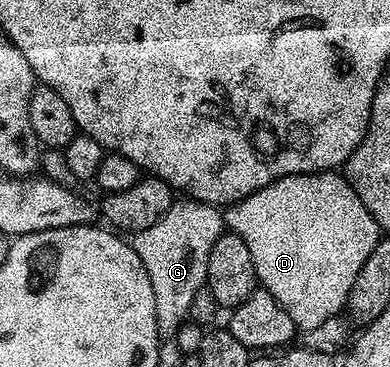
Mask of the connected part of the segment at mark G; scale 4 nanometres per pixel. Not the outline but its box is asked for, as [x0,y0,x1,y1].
[131,197,223,337]

